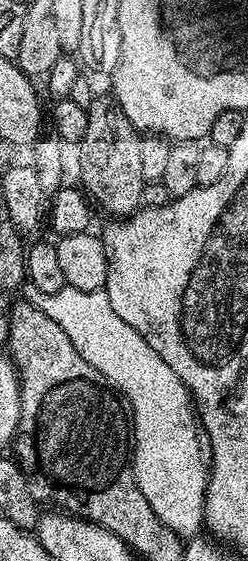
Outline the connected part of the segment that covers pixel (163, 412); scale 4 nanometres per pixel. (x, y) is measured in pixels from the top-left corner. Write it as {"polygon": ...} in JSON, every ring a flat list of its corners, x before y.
{"polygon":[[67,288,51,294,38,294,36,305,40,312,60,324,80,356,129,400,130,408,134,411,134,479,138,482,140,492,159,520,178,534,179,538,189,540,195,537,204,526,208,466,204,461,204,442,200,437,196,410,180,376,176,376,176,372,172,372,172,368,168,368,168,364,156,356,148,340,144,340,144,336,140,336,132,324,124,324,124,320,116,316,112,300,108,300,103,291,80,292]]}

